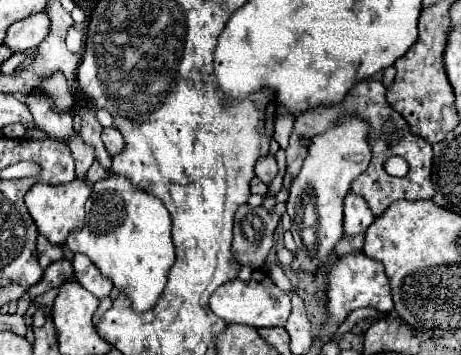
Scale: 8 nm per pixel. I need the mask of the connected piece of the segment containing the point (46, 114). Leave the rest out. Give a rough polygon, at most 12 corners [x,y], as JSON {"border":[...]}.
{"border":[[25,95],[37,127],[69,143],[77,135],[73,117],[47,97]]}

